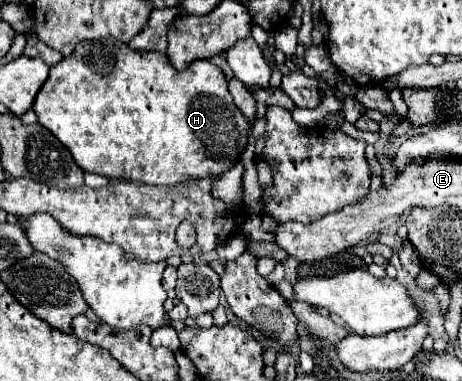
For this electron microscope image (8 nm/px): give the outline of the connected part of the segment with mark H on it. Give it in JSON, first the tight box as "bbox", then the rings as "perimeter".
{"bbox":[33,40,249,186],"perimeter":[[[91,40],[91,42],[81,42],[75,52],[69,58],[63,58],[59,64],[55,64],[49,70],[49,78],[45,80],[43,88],[39,90],[33,110],[39,118],[39,122],[51,132],[55,134],[55,138],[59,138],[67,150],[71,152],[71,156],[75,158],[75,162],[85,170],[85,172],[93,172],[105,178],[125,178],[131,182],[141,182],[141,184],[155,184],[155,186],[177,186],[181,182],[189,182],[189,180],[199,180],[199,178],[209,178],[209,176],[219,176],[223,172],[227,172],[231,166],[235,166],[241,158],[241,154],[245,152],[247,146],[247,138],[249,138],[249,124],[245,120],[245,116],[241,114],[241,110],[235,106],[229,90],[227,90],[227,78],[225,74],[209,60],[197,60],[191,66],[187,66],[187,70],[175,70],[169,62],[169,58],[161,52],[133,52],[127,44],[123,42],[107,42],[105,40]]]}

